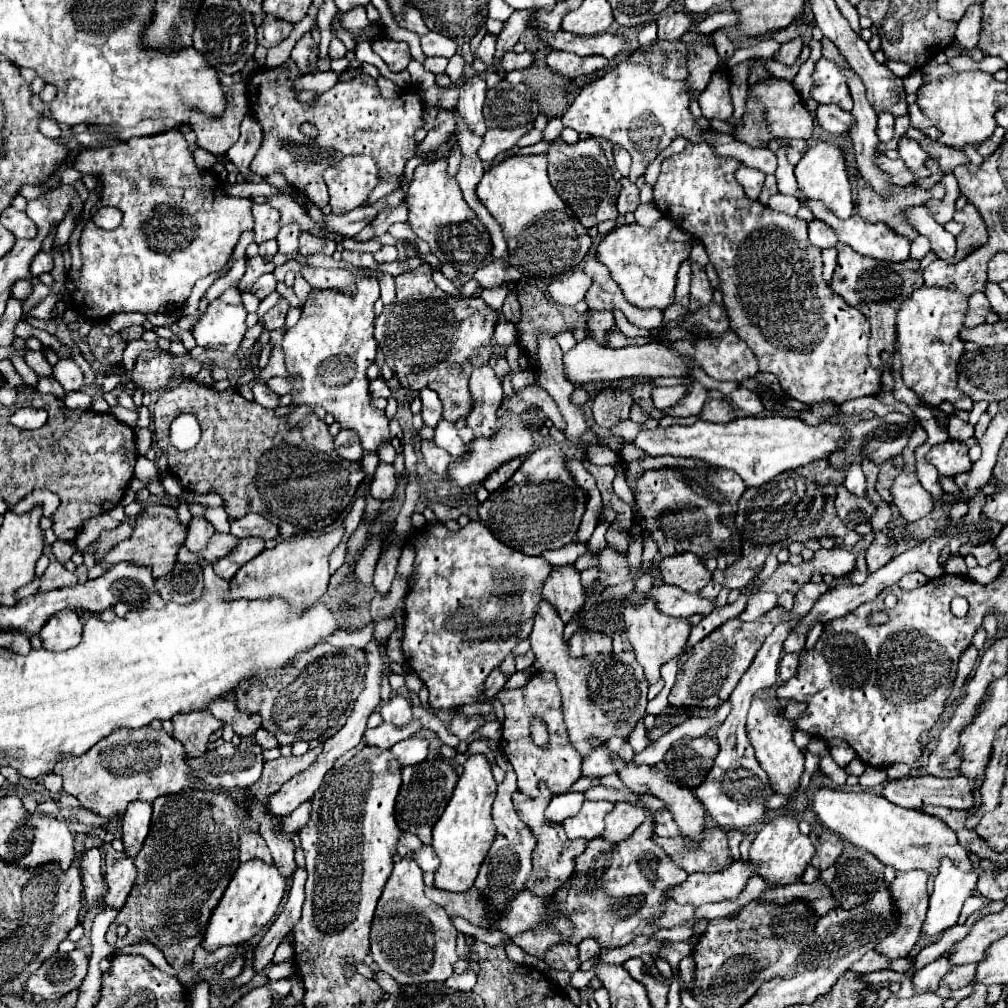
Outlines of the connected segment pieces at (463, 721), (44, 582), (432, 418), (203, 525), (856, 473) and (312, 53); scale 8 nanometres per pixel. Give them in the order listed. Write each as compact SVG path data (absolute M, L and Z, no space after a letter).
M455 715L449 729L451 729L453 735L457 735L461 741L465 741L471 733L475 733L483 725L485 725L485 717L481 717L481 715L473 715L473 717Z
M51 561L45 575L41 577L41 585L39 585L39 593L43 591L53 591L53 589L59 589L59 587L75 587L79 581L77 581L77 575L75 573L69 573L61 563L57 561Z
M421 389L419 395L421 395L421 403L423 403L423 409L421 409L423 423L427 427L435 429L437 423L441 421L441 399L433 389Z
M193 517L187 525L187 539L185 539L185 547L189 551L201 553L201 549L207 545L207 541L211 539L211 535L215 533L213 525L203 519L203 517Z
M855 465L855 467L851 467L849 471L847 471L847 475L845 475L845 489L849 491L849 493L853 493L853 495L865 495L865 475L863 475L863 471L861 471L861 467L859 465Z
M305 33L305 35L297 41L297 45L295 45L293 53L291 53L291 59L293 59L293 63L299 67L301 75L307 75L307 73L317 71L319 49L317 49L317 43L313 41L313 37L311 37L309 33Z

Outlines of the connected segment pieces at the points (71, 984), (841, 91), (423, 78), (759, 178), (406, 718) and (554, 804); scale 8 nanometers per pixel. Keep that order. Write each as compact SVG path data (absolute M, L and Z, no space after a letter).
M75 949L67 955L53 955L27 981L27 993L41 995L45 1001L55 1001L73 989L79 989L89 967L85 951Z
M821 59L813 71L811 97L817 103L833 103L837 107L843 107L843 111L851 111L851 107L853 107L853 99L851 99L847 81L843 79L839 65L835 65L833 61L827 61L827 59Z
M411 60L407 70L410 73L412 84L419 86L423 90L435 84L435 75L426 71L418 61Z
M739 165L739 169L735 171L735 179L743 185L745 195L747 195L749 199L757 199L759 193L761 193L765 175L763 175L761 171L755 171L755 169L747 167L747 165Z
M395 695L393 699L389 699L389 703L385 703L381 707L381 715L385 721L393 723L393 725L407 725L411 719L413 719L413 713L411 713L411 703L401 697L401 695Z
M563 793L563 795L555 795L545 811L547 821L551 823L563 823L563 819L579 813L579 807L585 803L585 795L583 793Z

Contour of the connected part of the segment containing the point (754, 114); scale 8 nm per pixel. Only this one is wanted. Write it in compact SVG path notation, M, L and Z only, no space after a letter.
M771 77L771 83L755 83L755 87L749 89L745 115L733 127L733 137L739 139L741 143L747 143L749 147L767 147L767 143L771 139L799 139L799 137L803 137L807 141L807 139L811 139L811 135L813 135L813 115L805 109L803 99L795 91L795 87L789 81L777 79L777 77Z

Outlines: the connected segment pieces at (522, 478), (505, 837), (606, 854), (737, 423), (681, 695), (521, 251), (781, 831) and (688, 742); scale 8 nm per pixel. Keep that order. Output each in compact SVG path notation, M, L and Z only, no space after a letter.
M549 443L531 453L507 483L497 491L493 491L489 499L479 505L477 513L501 543L507 543L511 549L517 549L527 555L543 555L545 551L561 549L563 545L573 543L577 527L585 513L585 501L587 501L585 491L573 481L571 473L567 471L563 451L559 449L557 443Z
M507 771L503 783L497 789L497 799L493 803L493 821L497 827L497 837L475 879L475 887L485 893L489 907L497 907L497 909L507 907L507 903L513 899L513 895L517 895L519 891L525 889L525 881L531 873L531 851L535 847L535 835L531 835L531 831L523 825L523 821L517 817L517 813L513 809L511 797L515 791L517 791L515 771Z
M651 817L635 831L635 835L631 835L629 839L617 845L607 843L601 837L589 841L587 851L579 855L575 863L577 863L575 875L571 875L571 879L567 879L567 883L563 883L563 887L559 887L559 891L553 893L555 903L559 903L559 907L563 907L567 915L571 915L573 933L571 933L571 939L567 939L567 943L571 945L577 945L587 937L593 937L593 939L599 939L601 947L625 947L637 935L653 935L657 929L671 929L675 925L683 925L695 913L693 907L685 907L685 905L681 907L675 901L663 901L663 895L673 885L683 883L687 879L687 873L681 867L677 867L659 845L655 845Z
M737 417L731 423L719 425L699 419L697 423L683 427L671 425L667 429L641 431L635 439L635 447L643 449L653 457L693 457L707 461L715 467L735 471L747 487L761 487L769 479L783 471L797 469L815 459L827 459L845 437L845 425L841 421L823 421L819 425L807 425L797 417Z
M805 583L799 589L799 593L795 595L795 607L791 609L791 613L787 613L783 607L775 607L751 623L745 623L739 617L735 617L735 619L723 623L719 629L715 629L705 639L701 639L697 645L691 647L687 661L681 665L677 681L669 693L669 705L677 707L677 709L719 707L723 701L729 699L729 695L737 687L743 671L747 671L747 667L751 665L755 651L759 651L759 647L763 645L763 639L773 631L773 627L781 621L789 621L795 615L807 615L807 611L811 611L815 599L819 599L819 595L823 595L827 589L829 589L827 583Z
M515 155L485 171L483 179L477 185L477 197L487 207L487 211L497 219L503 229L509 247L509 263L521 271L523 277L537 277L537 279L557 279L577 267L583 257L587 255L593 239L589 231L575 219L575 213L561 201L547 177L547 157L545 155Z
M777 815L757 833L749 849L749 861L757 863L761 879L783 887L797 881L805 873L813 853L815 853L815 847L811 845L811 839L799 831L797 819L793 815Z
M709 735L681 739L665 753L663 763L667 767L667 775L677 783L685 783L691 789L697 789L705 775L711 771L717 751L719 747Z

